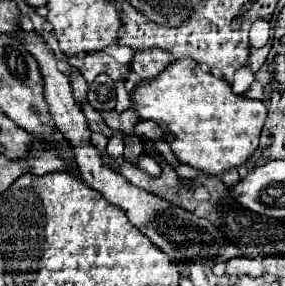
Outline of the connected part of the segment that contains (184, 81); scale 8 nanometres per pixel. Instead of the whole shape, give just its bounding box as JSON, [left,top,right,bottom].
[130,57,268,176]

